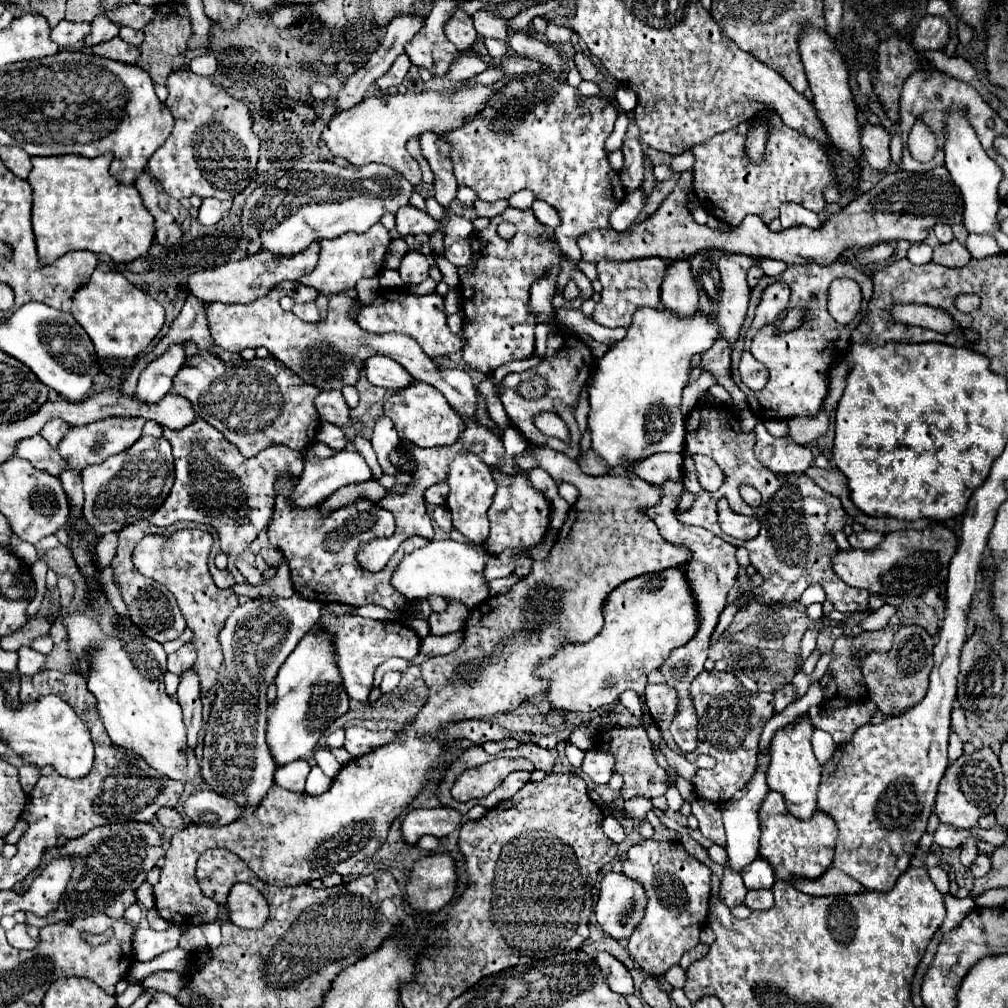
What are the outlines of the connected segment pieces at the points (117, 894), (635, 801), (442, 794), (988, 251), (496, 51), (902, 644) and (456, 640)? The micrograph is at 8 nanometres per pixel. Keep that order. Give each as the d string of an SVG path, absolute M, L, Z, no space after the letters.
M126 822L126 824L110 824L98 826L88 834L80 836L80 840L72 840L72 852L80 854L80 862L76 864L72 882L68 882L64 898L58 908L46 916L26 914L28 926L46 926L52 922L68 922L78 916L90 916L96 912L104 912L108 916L122 916L124 910L136 902L136 888L146 880L146 874L162 856L162 838L150 826L142 822Z
M630 798L630 800L626 800L626 806L624 806L626 816L636 822L642 822L646 818L648 810L652 810L652 802L646 798Z
M472 746L472 748L468 748L468 750L448 768L448 772L444 774L444 778L442 778L442 782L440 782L438 798L440 798L442 806L452 806L452 808L458 808L462 814L466 814L466 808L460 808L462 804L456 802L456 800L452 798L452 794L450 794L452 784L460 778L460 774L462 774L466 768L476 768L476 766L486 764L486 762L492 762L492 760L496 760L496 758L512 758L512 750L502 750L502 752L498 752L496 756L490 756L490 754L486 754L486 752L482 750L482 746Z
M970 234L966 240L966 248L972 254L972 258L976 258L976 260L1002 254L1002 248L996 244L996 240L982 236L982 234Z
M486 38L484 44L486 44L490 56L494 56L494 58L502 58L504 56L504 42L494 40L494 38Z
M916 624L900 626L894 632L894 642L888 652L870 652L860 662L864 682L868 688L868 698L888 716L898 716L906 708L916 706L928 692L928 676L932 670L932 646L934 638Z
M460 632L446 634L446 636L426 636L420 642L420 652L426 656L444 656L454 650L454 646L460 644Z

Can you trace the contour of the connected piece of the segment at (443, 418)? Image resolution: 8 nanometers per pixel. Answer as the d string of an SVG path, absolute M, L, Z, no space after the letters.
M414 382L410 386L398 390L396 394L392 394L384 402L384 412L392 418L394 428L398 430L400 438L408 438L410 442L414 442L420 448L452 444L452 442L458 440L460 432L464 430L462 418L446 402L444 394L440 390L436 390L434 386L426 384L426 382Z

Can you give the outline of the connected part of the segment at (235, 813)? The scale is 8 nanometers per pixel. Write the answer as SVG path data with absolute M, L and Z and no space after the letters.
M198 790L188 796L182 804L182 814L194 824L214 824L224 826L240 818L244 812L234 802L228 802L214 790Z

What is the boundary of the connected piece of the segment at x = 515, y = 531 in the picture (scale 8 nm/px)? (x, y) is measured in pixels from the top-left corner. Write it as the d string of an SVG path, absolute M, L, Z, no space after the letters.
M492 470L492 476L498 484L494 502L488 508L488 520L490 520L490 536L484 542L484 548L490 554L500 554L506 548L526 548L532 544L538 544L542 536L548 530L550 522L550 502L546 500L540 490L536 490L526 474L504 474L500 470Z

